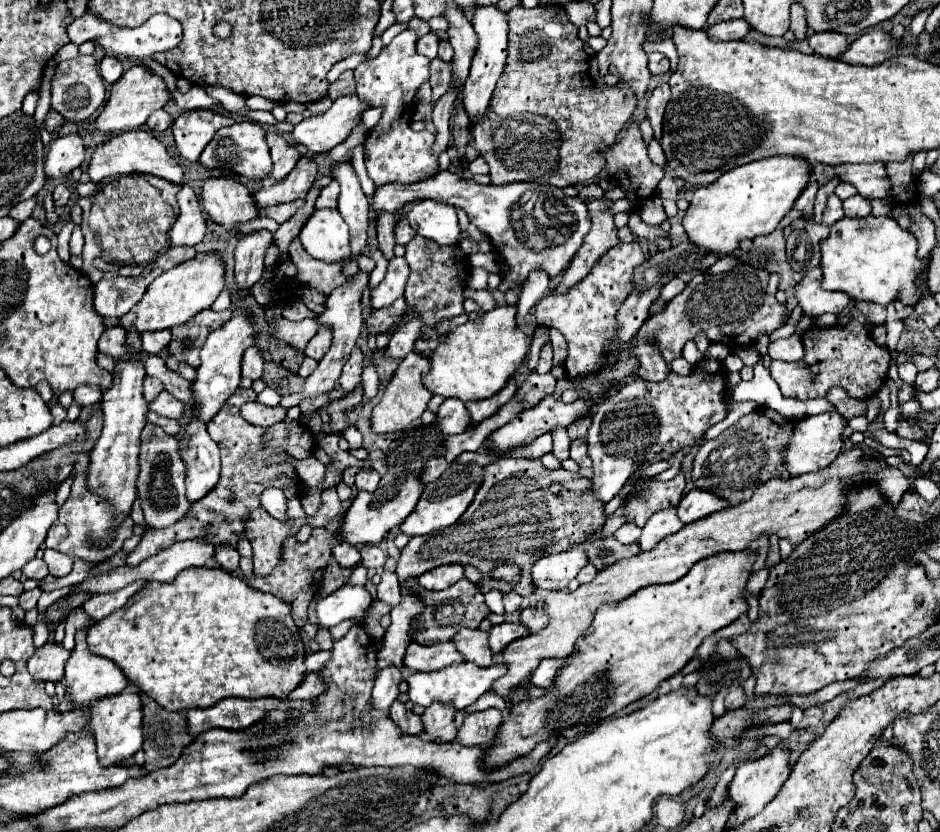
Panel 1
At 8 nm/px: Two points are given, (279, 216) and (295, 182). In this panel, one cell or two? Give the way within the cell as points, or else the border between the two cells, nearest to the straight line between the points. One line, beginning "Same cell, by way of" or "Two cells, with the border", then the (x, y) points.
Two cells, with the border (262, 212), (264, 209), (276, 206), (277, 204), (284, 204), (293, 202), (293, 200), (304, 199)

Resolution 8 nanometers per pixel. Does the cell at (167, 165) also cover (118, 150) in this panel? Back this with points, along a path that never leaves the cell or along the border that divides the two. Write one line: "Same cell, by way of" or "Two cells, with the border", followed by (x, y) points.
Same cell, by way of (139, 159)

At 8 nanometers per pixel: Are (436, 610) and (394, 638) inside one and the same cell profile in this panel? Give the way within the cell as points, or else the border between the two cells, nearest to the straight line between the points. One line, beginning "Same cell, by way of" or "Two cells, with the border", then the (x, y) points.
Two cells, with the border (412, 641), (413, 620), (416, 620), (416, 617), (426, 610), (426, 604), (416, 591)

